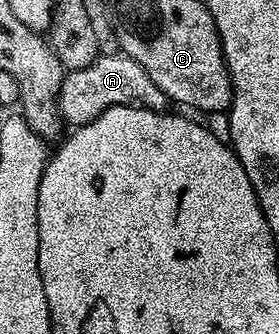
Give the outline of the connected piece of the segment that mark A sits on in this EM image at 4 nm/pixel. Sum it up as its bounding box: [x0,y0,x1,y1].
[58,54,169,128]

